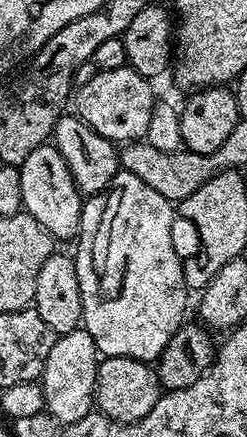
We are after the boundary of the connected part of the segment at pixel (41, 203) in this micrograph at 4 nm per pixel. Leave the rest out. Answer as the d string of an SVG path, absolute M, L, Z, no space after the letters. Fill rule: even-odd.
M53 145L32 149L26 160L20 164L20 189L24 189L23 208L27 215L40 221L56 241L73 240L78 234L78 221L82 217L84 196L79 191L62 154Z

